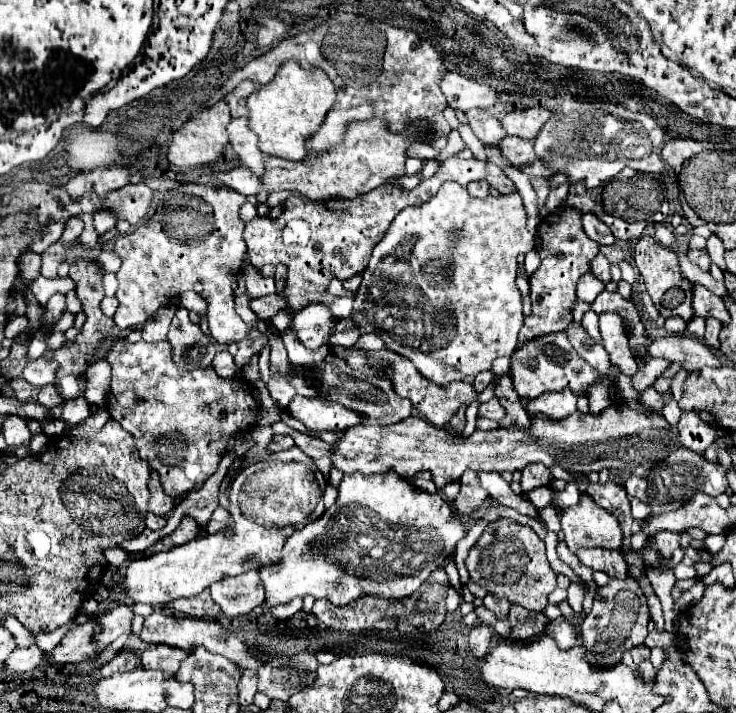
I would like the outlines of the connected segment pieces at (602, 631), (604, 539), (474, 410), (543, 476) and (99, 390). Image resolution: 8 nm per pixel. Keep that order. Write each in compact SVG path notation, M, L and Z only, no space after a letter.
M630 573L626 579L610 579L608 585L598 587L594 597L594 607L582 623L580 645L586 645L588 663L596 667L618 663L624 649L642 645L642 641L648 635L646 629L648 623L650 623L650 611L648 611L646 595L638 585L638 581Z
M580 495L580 503L576 507L564 509L560 525L568 548L574 554L580 547L618 549L622 545L618 519L596 505L588 495Z
M476 400L466 407L466 427L460 434L462 437L468 437L476 430L476 420L479 406L480 402Z
M532 463L528 467L522 469L522 479L520 479L520 485L524 491L530 491L530 489L536 489L536 487L542 487L542 485L548 485L548 481L552 479L550 475L550 469L542 463Z
M96 359L88 365L84 399L90 405L104 407L106 397L108 397L108 389L110 389L110 365L106 359Z

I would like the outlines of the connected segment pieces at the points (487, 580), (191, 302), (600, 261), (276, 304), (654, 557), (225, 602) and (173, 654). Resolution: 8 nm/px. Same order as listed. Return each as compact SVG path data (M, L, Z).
M512 519L492 521L466 557L466 569L474 583L488 585L500 597L520 603L530 611L542 611L548 605L548 595L556 589L556 573L548 565L544 541L528 527Z
M182 293L180 295L180 303L190 309L190 311L196 311L200 315L200 328L205 334L209 333L208 321L207 321L207 304L200 295L196 293Z
M598 253L596 257L594 257L594 261L592 261L592 275L596 277L596 279L600 279L602 283L608 283L612 277L610 277L610 263L608 263L608 259L602 255L602 253Z
M276 293L252 299L250 302L250 307L263 322L271 320L280 310L284 309L285 305L285 299L282 297L278 299Z
M642 547L642 549L638 551L638 555L640 555L640 559L642 559L642 573L644 573L644 575L648 573L648 567L654 569L656 573L674 571L676 565L684 559L684 551L682 551L682 549L676 549L676 551L670 555L668 561L664 561L662 555L660 555L660 551L654 549L654 547Z
M248 571L244 575L226 576L210 587L212 599L222 607L226 617L246 615L260 603L264 603L264 587L260 585L260 575Z
M152 645L142 653L142 667L146 669L160 669L166 673L166 677L172 677L180 661L188 657L194 649L172 649L168 645Z

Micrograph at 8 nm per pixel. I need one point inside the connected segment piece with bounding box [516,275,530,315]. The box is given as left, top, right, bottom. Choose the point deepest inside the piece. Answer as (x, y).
(522, 281)

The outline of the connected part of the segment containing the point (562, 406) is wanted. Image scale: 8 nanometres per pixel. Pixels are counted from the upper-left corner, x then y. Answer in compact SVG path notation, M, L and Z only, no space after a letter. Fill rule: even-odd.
M568 388L561 392L546 392L544 397L528 401L526 411L530 417L542 413L550 419L564 419L576 412L577 400L578 398Z

